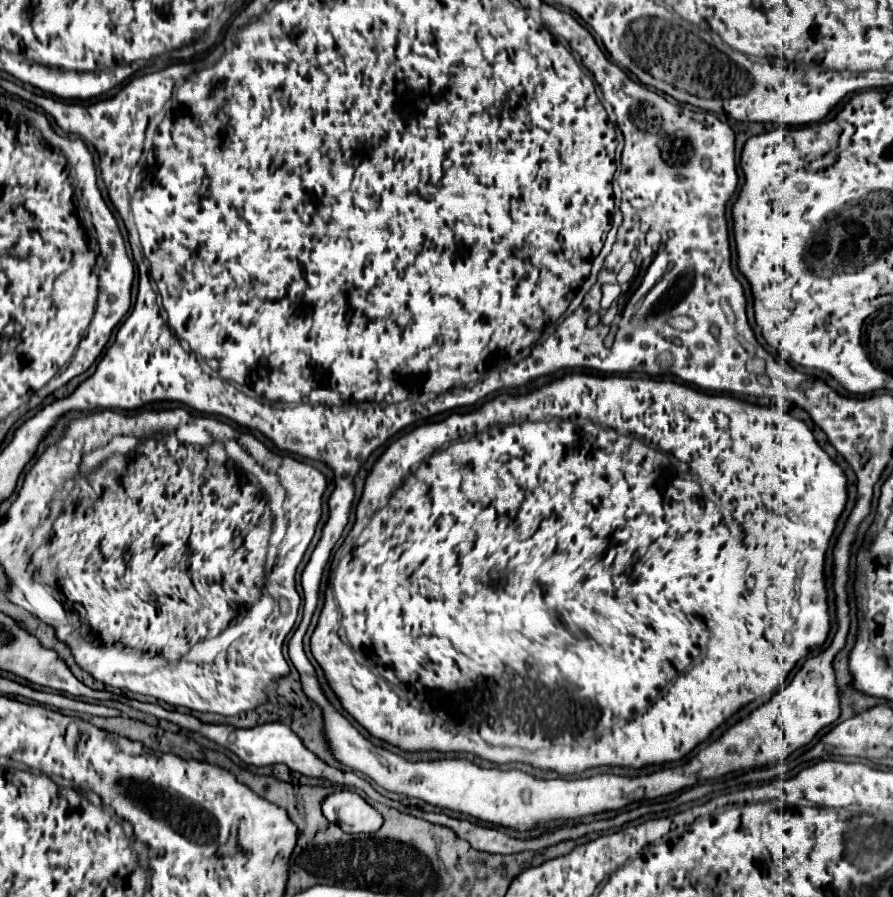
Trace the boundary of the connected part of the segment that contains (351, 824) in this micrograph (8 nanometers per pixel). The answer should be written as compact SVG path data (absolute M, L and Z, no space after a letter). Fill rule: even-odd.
M338 790L328 794L322 800L322 812L330 822L342 826L344 832L366 834L382 826L382 816L352 790Z

